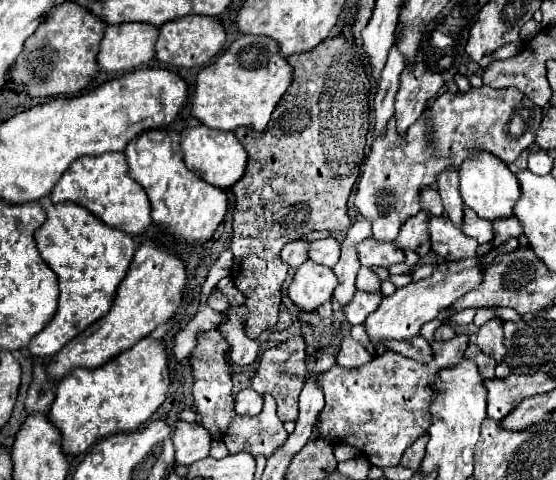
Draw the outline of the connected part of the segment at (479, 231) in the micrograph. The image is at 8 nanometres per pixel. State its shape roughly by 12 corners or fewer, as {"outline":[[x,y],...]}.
{"outline":[[464,208],[464,234],[486,244],[492,240],[492,224]]}

